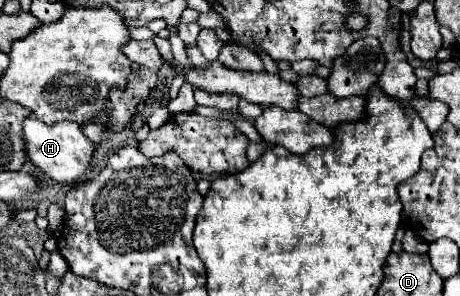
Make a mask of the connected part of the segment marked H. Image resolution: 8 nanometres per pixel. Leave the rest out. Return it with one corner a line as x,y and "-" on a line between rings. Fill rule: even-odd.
34,117
24,119
24,129
22,129
22,141
24,141
24,151
28,161
38,167
42,173
50,175
58,183
74,183
88,171
88,163
96,151
96,143
86,139
80,131
78,123
72,121
60,121
54,125
40,123

